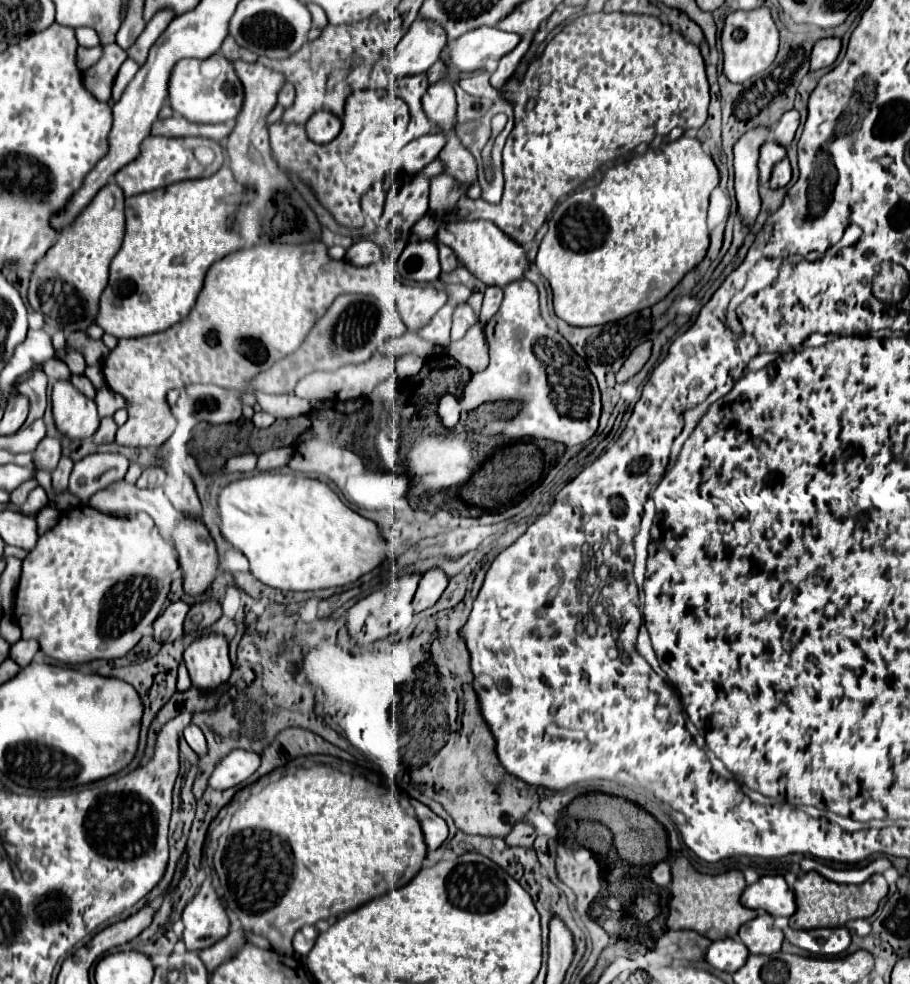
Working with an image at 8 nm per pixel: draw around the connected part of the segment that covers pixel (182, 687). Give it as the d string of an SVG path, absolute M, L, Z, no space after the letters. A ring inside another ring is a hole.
M182 662L178 667L178 677L177 677L177 690L178 691L186 691L192 686L191 680L189 678L188 671Z

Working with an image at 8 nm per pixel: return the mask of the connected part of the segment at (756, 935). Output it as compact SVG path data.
M763 912L739 930L739 938L751 954L771 956L781 950L783 932L775 926L775 918Z

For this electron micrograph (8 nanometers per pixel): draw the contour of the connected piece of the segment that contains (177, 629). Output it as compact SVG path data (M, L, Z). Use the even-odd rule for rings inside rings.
M185 602L169 604L165 612L153 622L153 638L165 644L183 636L183 620L187 612L189 612L189 606Z

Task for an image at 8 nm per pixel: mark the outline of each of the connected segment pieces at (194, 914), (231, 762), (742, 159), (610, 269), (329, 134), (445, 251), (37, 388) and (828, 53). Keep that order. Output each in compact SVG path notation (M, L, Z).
M207 878L199 894L183 910L183 942L187 950L203 950L219 942L229 932L229 916L221 906L211 878Z
M233 750L229 752L215 768L209 778L209 786L215 790L227 790L243 780L247 780L261 764L261 756L249 750Z
M751 128L747 130L737 144L733 146L735 154L735 194L737 194L737 204L739 212L745 224L753 226L761 200L759 200L759 148L767 140L771 128Z
M681 136L679 140L667 144L661 142L657 146L649 146L645 150L645 154L641 156L633 156L631 160L613 166L611 170L607 170L601 178L601 182L593 188L585 188L585 190L577 190L571 196L567 196L563 202L557 204L557 208L553 210L547 226L547 234L539 244L539 252L537 252L537 270L549 280L551 290L553 290L553 308L555 314L565 320L571 326L599 326L599 324L607 324L613 320L621 320L637 310L649 308L653 304L657 304L659 300L663 300L679 282L681 278L693 270L707 254L709 248L709 232L707 232L707 206L709 206L709 194L713 192L713 188L719 184L719 170L713 162L711 156L707 156L701 148L701 142L697 138L689 138L689 136Z
M315 112L307 122L307 136L315 144L327 144L341 132L341 120L333 112Z
M437 244L439 246L439 252L441 252L441 268L443 268L443 272L453 272L457 266L459 266L459 262L457 262L457 256L453 254L453 250L451 248L445 248L443 244Z
M37 370L33 378L21 382L17 386L19 394L23 394L29 400L29 415L23 426L29 426L35 418L43 418L43 412L47 408L47 376L43 370Z
M821 38L811 52L811 70L831 66L841 50L841 38Z

